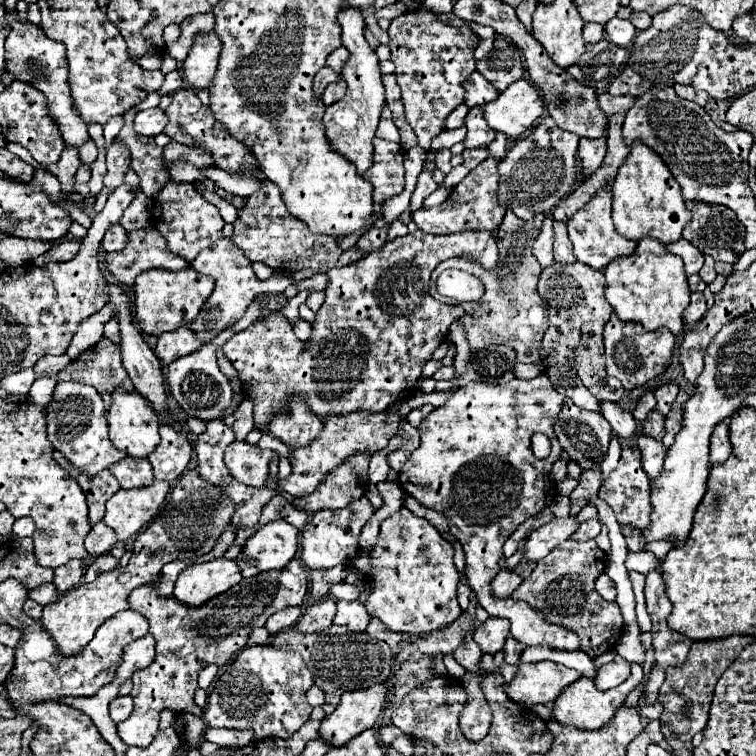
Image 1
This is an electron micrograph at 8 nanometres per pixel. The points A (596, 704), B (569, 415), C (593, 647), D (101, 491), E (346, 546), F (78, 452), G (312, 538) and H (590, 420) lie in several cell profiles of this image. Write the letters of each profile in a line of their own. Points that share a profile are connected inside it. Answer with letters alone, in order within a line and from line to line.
A
B H
C
D
E G
F

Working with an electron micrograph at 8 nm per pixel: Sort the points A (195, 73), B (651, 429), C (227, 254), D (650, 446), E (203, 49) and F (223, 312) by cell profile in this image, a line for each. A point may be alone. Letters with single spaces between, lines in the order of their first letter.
A E
B
C F
D

